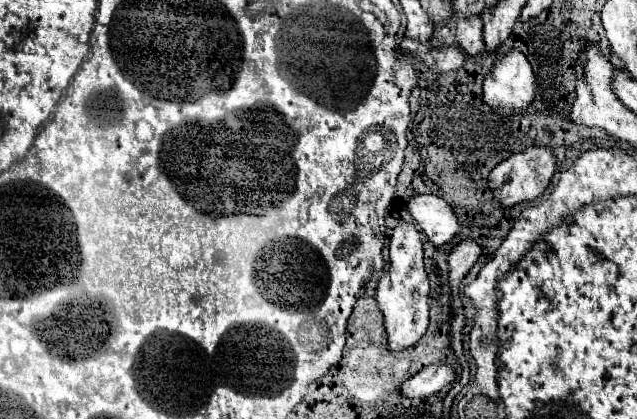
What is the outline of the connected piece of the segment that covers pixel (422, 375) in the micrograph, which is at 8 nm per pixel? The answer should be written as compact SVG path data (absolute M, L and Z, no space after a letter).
M437 360L423 370L419 370L415 376L411 376L401 386L401 394L409 398L423 398L437 394L443 386L451 384L455 380L455 366L447 364L443 360Z

